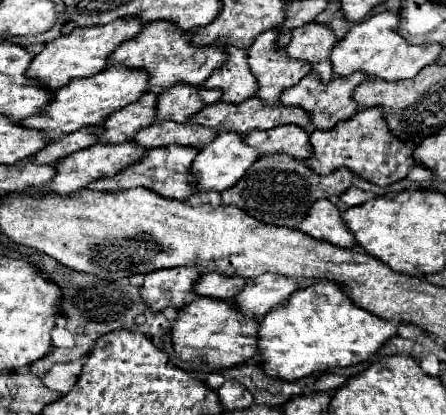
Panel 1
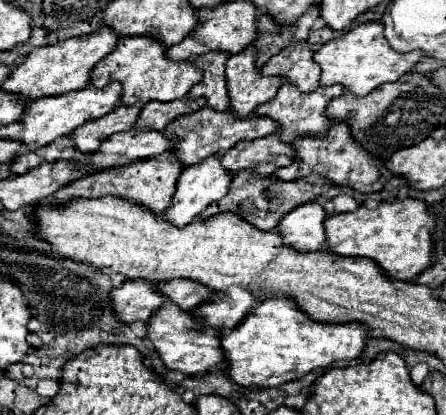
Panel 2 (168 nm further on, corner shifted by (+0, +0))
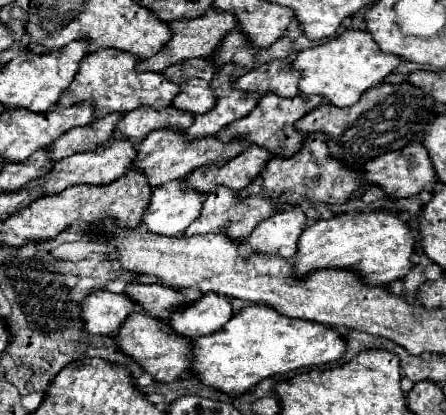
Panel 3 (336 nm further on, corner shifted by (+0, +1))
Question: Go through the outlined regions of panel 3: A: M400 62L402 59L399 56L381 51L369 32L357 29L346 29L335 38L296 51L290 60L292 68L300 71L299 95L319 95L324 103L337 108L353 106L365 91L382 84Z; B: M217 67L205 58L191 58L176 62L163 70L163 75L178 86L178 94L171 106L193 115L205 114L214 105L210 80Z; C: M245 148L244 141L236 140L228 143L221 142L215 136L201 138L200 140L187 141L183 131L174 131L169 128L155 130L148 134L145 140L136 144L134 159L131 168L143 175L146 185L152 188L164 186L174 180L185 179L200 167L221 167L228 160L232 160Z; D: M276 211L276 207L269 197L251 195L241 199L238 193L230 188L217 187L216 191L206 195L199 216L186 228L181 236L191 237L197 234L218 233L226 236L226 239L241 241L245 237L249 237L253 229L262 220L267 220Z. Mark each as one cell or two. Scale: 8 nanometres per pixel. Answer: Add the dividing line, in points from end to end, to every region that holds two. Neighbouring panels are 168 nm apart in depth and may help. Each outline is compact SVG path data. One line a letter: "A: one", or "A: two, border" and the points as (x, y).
A: one
B: one
C: one
D: one

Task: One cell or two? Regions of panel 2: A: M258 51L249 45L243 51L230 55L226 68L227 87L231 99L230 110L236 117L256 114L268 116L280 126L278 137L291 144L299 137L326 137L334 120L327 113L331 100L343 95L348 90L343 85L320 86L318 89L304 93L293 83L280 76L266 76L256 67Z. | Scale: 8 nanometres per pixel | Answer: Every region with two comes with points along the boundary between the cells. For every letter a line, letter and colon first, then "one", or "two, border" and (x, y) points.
A: two, border (286, 80), (276, 94), (263, 102), (254, 113)

